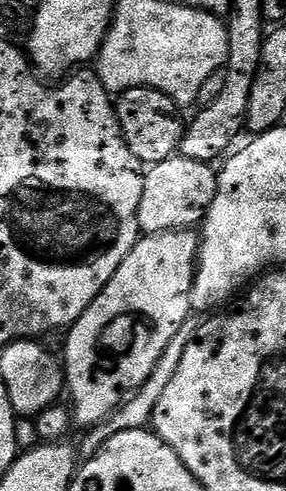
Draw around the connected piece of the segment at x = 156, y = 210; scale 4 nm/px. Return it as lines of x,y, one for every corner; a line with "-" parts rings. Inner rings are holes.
180,153
167,161
152,164
145,172
143,201
139,201
139,225
145,235
162,235
168,231
187,231
196,228
209,212
217,192
216,170
198,159
188,159

